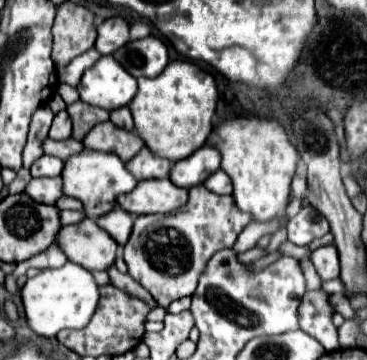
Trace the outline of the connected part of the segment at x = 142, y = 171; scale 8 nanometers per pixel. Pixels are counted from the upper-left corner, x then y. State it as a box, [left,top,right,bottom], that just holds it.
[125,147,171,181]

